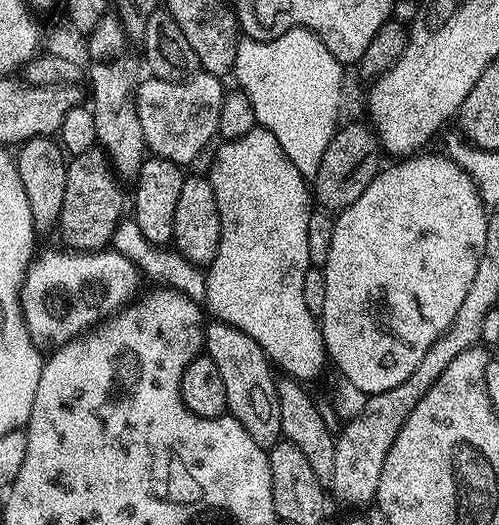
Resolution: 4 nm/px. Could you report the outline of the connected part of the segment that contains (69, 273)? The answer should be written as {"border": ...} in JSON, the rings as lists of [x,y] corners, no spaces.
{"border":[[[48,249],[45,253],[37,252],[28,266],[28,272],[24,274],[24,282],[20,285],[20,311],[24,314],[24,322],[32,336],[32,342],[44,351],[52,351],[68,341],[75,341],[105,319],[111,318],[117,311],[123,310],[133,300],[131,297],[135,295],[140,281],[142,282],[140,270],[134,267],[130,259],[118,252],[68,252],[72,253],[59,253],[56,249]]]}

